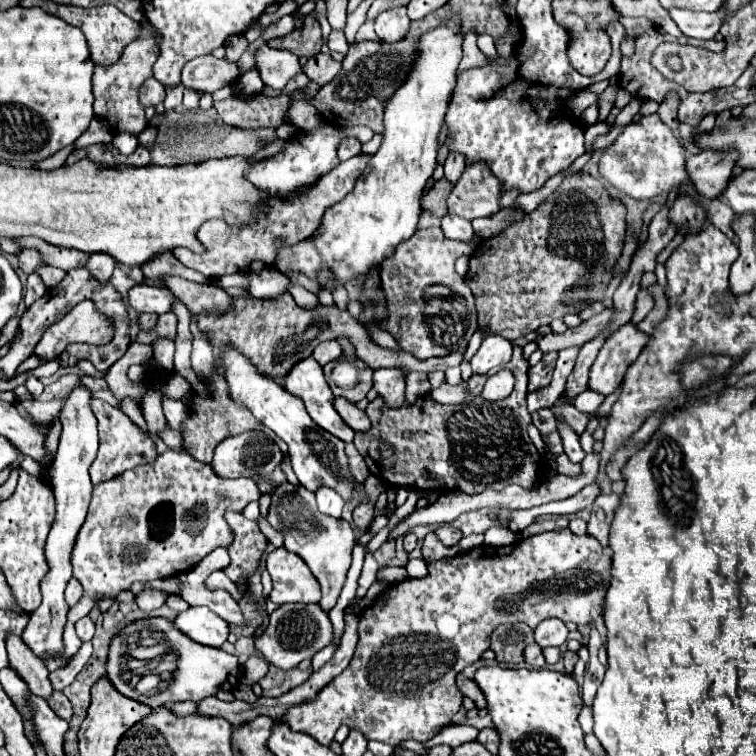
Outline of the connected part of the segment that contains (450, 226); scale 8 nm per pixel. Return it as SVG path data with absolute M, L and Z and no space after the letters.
M446 214L442 218L442 232L446 238L450 240L460 240L464 244L472 244L474 242L474 230L472 224L460 216L450 216Z

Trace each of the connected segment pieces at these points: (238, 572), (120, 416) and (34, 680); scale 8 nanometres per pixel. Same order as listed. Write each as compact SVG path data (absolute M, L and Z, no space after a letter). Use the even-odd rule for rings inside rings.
M226 512L224 518L228 520L228 524L236 534L234 544L230 544L232 562L224 568L224 572L232 582L238 582L240 578L250 578L250 574L256 570L268 540L260 532L258 524L246 520L242 514Z
M92 398L90 408L92 408L92 412L98 420L98 436L100 436L98 456L90 466L92 484L110 480L110 478L114 478L114 476L118 476L118 474L122 474L130 468L136 468L136 466L142 466L142 464L152 464L158 458L156 444L150 440L150 436L134 420L130 420L124 412L120 412L116 406L112 406L104 400Z
M8 636L6 640L10 666L20 674L22 680L26 680L30 692L34 696L40 696L48 700L52 696L52 682L48 678L46 664L32 654L32 650L22 642L20 636Z

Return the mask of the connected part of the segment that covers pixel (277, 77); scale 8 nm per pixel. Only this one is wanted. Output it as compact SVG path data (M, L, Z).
M262 46L256 52L256 66L260 68L262 80L266 86L284 90L286 84L302 72L300 58L290 50L272 50L268 46Z

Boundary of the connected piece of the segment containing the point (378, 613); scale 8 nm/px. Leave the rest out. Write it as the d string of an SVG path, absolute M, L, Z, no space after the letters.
M572 530L542 532L504 548L476 546L464 554L446 556L428 562L426 578L406 578L390 584L372 606L364 608L358 624L358 644L350 666L338 674L312 702L290 708L282 716L296 732L314 736L328 746L334 740L338 726L346 724L352 730L362 730L368 740L380 740L398 746L404 740L430 740L438 728L452 722L452 716L462 706L462 694L456 686L456 676L476 662L490 648L490 634L500 624L524 622L536 628L546 618L560 618L578 626L588 626L598 616L604 616L604 596L610 586L612 556L602 544L586 534L576 536Z

